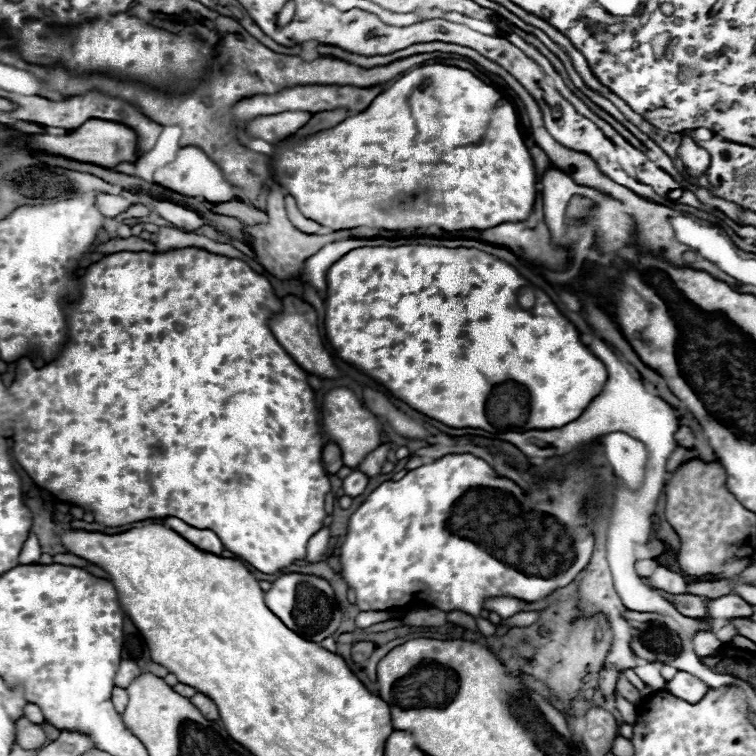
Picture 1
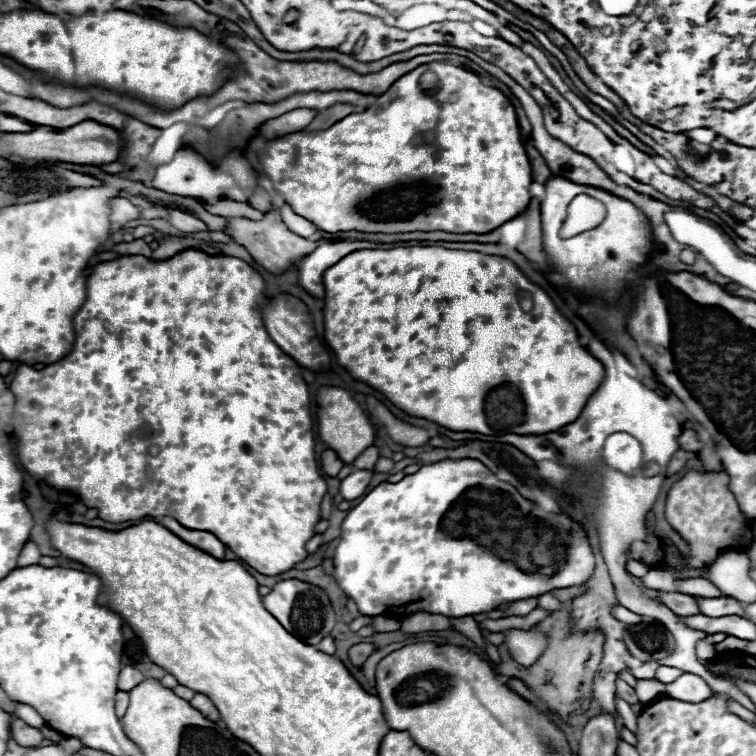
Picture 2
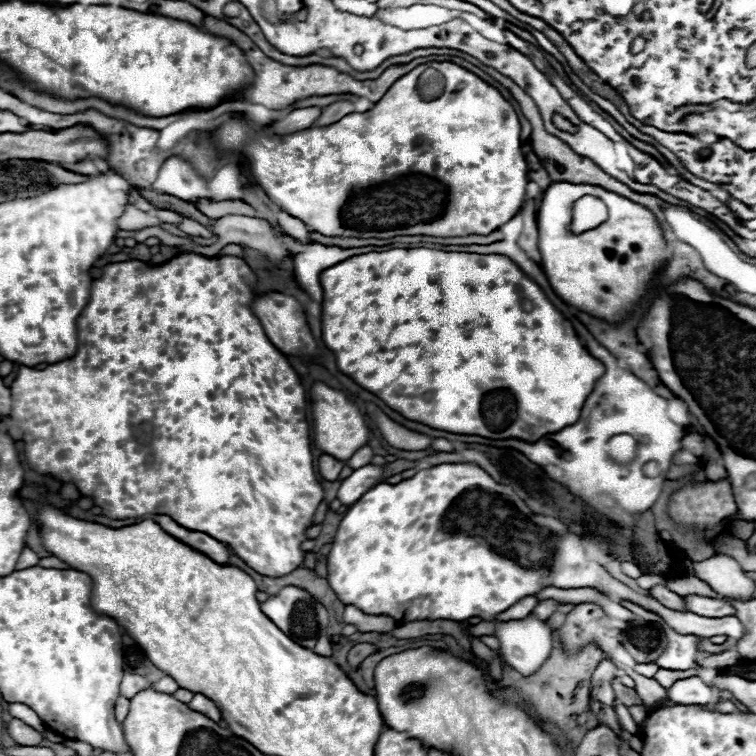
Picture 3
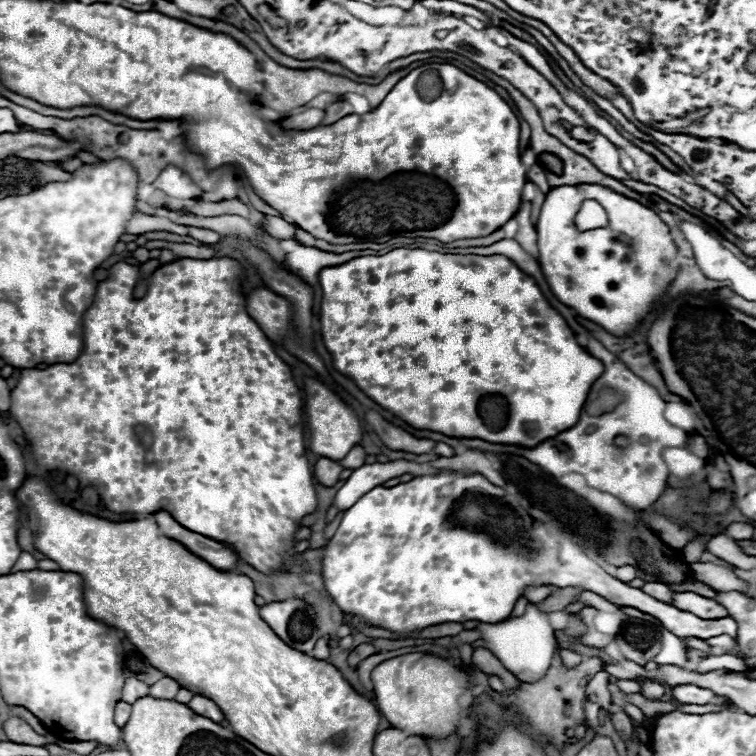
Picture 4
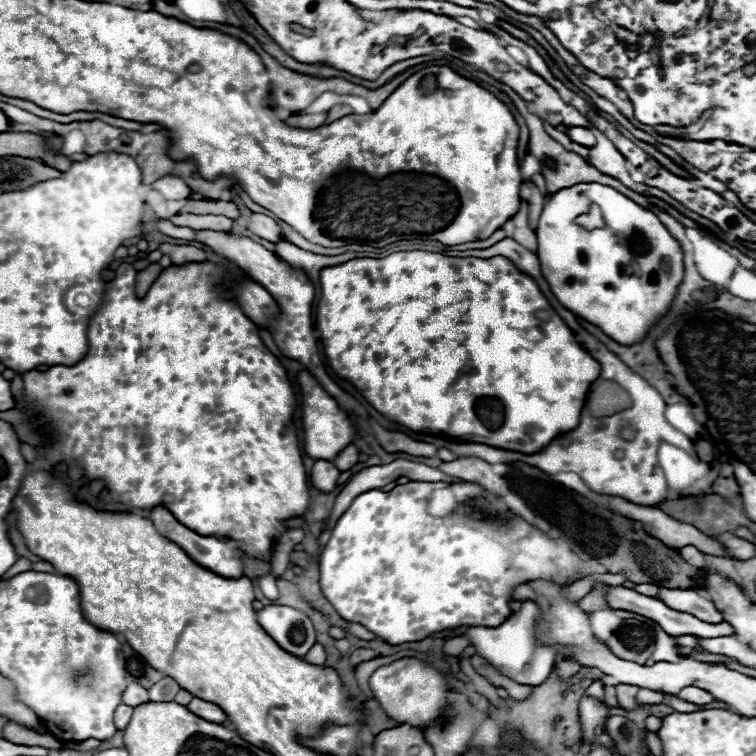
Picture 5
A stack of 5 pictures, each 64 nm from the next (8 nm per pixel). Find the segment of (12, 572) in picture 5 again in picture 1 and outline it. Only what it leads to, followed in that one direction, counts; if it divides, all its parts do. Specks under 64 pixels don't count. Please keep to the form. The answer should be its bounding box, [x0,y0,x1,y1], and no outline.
[18,532,42,564]

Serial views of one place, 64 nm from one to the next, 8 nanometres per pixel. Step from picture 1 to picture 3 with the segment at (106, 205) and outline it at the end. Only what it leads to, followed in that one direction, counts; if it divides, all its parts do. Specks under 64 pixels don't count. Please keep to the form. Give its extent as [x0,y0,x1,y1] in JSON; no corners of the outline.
[118,206,162,230]

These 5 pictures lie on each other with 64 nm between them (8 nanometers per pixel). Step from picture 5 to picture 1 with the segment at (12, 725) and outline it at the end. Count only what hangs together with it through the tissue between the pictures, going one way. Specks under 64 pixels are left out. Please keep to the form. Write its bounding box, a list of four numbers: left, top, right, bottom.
[16,718,46,750]

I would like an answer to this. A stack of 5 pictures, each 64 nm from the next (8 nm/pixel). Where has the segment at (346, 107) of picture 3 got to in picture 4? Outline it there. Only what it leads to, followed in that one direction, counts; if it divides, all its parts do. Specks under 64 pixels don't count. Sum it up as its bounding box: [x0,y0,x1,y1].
[322,102,352,126]

